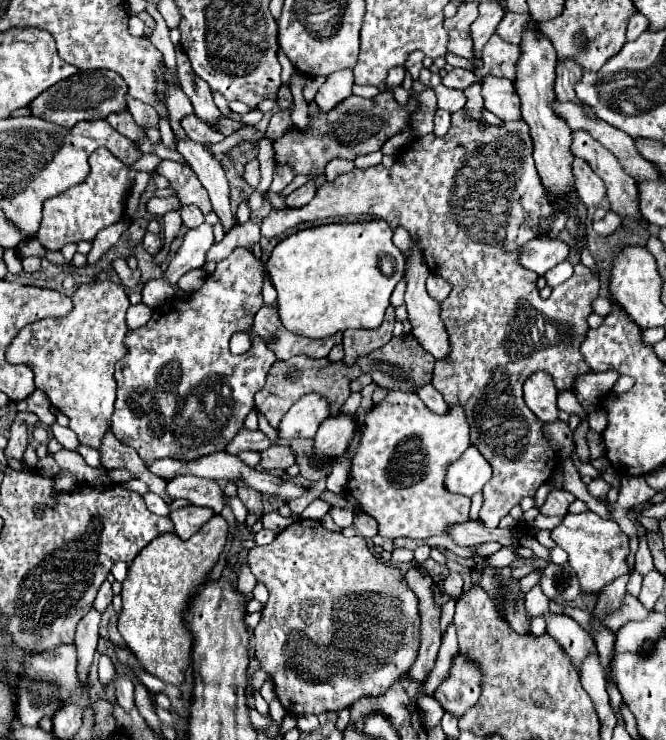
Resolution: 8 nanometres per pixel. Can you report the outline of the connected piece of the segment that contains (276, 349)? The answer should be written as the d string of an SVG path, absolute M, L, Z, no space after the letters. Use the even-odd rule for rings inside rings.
M275 303L271 307L259 309L253 321L253 335L259 335L279 361L287 361L295 355L307 355L313 359L327 357L331 347L343 341L343 332L338 332L329 338L310 339L287 331L283 323L279 323Z

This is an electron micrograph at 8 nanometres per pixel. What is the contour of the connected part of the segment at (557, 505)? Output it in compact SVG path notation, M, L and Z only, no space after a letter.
M559 489L559 491L551 491L549 497L547 497L547 501L539 507L539 513L543 513L543 515L559 515L559 517L563 517L573 501L575 501L575 495L569 493L569 491L563 491L563 489Z

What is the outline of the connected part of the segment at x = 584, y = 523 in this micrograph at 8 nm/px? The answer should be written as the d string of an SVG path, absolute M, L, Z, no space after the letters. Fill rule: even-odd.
M593 511L585 513L567 513L561 523L551 529L551 539L569 553L569 565L575 569L581 589L585 593L599 593L605 585L613 583L617 577L629 573L627 553L629 539L619 529L615 521L603 519Z

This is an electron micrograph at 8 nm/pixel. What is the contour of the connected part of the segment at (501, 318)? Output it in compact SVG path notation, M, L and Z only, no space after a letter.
M459 111L453 115L453 125L445 137L425 135L423 139L417 139L395 159L393 167L387 169L375 165L365 171L353 167L349 173L337 175L333 183L325 181L311 203L303 207L285 207L281 211L273 209L261 223L261 237L271 239L305 221L371 215L373 211L373 215L387 221L391 229L403 227L409 231L411 239L419 239L430 272L439 273L453 287L449 297L441 303L441 321L449 333L451 355L435 363L431 385L443 395L449 407L463 407L471 429L471 445L481 451L493 469L491 481L483 487L483 507L479 513L479 521L485 527L497 527L523 497L533 497L557 469L558 459L543 437L541 419L537 419L537 415L531 415L531 419L527 417L529 411L521 397L521 385L531 373L545 371L553 377L557 391L573 391L575 379L589 373L589 365L579 353L579 347L589 331L587 317L593 313L591 305L599 297L599 281L583 263L575 265L573 277L555 287L549 299L539 297L535 287L537 275L517 265L519 247L529 239L539 237L545 223L551 223L557 213L547 203L547 195L543 195L531 151L533 143L529 127L523 119L503 123L503 127L487 125L487 129L481 131L479 123L463 119L463 111Z

